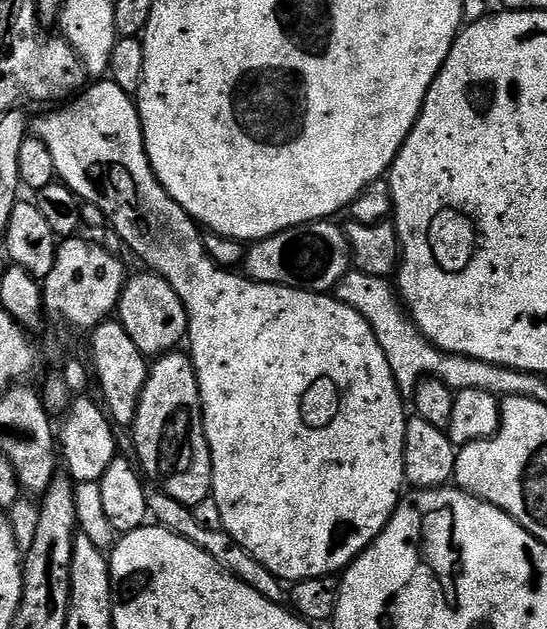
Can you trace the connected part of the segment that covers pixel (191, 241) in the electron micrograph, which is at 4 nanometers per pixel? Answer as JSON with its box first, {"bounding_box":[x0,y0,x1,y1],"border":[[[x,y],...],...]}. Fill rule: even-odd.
{"bounding_box":[35,77,407,585],"border":[[[105,77],[100,81],[93,81],[88,84],[74,98],[72,101],[66,102],[58,111],[50,113],[46,119],[41,119],[37,123],[37,131],[35,131],[36,138],[41,139],[43,145],[47,147],[51,155],[51,161],[53,162],[53,169],[56,178],[60,182],[64,183],[74,195],[77,196],[78,200],[82,204],[88,205],[90,203],[93,207],[98,207],[103,214],[109,218],[109,223],[113,226],[113,231],[146,263],[150,272],[159,274],[163,277],[163,281],[167,281],[167,285],[171,285],[171,289],[175,289],[175,293],[179,297],[179,301],[183,301],[185,306],[185,312],[187,313],[187,321],[189,322],[189,329],[187,332],[187,354],[193,361],[193,368],[197,374],[197,392],[201,395],[201,421],[205,425],[205,440],[209,446],[209,456],[211,457],[211,473],[213,474],[213,489],[211,497],[215,501],[215,505],[219,505],[219,517],[221,518],[221,526],[225,533],[229,534],[230,537],[242,547],[243,550],[248,553],[251,558],[255,561],[264,565],[267,570],[274,575],[277,580],[284,581],[289,585],[296,585],[302,583],[305,579],[324,579],[326,577],[336,576],[338,573],[344,572],[345,568],[356,559],[359,553],[363,553],[367,548],[373,544],[375,537],[379,537],[379,533],[387,525],[387,521],[395,513],[397,504],[401,502],[403,498],[403,490],[406,486],[405,482],[405,425],[407,422],[407,414],[405,415],[405,407],[401,404],[403,399],[403,393],[397,387],[397,383],[393,380],[393,374],[389,369],[389,362],[387,361],[383,349],[379,345],[377,338],[375,337],[373,330],[371,329],[365,318],[356,311],[351,309],[347,304],[342,303],[340,299],[334,297],[329,293],[322,293],[320,291],[306,291],[300,287],[284,287],[283,285],[275,285],[274,283],[257,283],[254,279],[248,277],[242,277],[240,274],[234,273],[232,270],[218,267],[217,264],[209,260],[208,255],[205,254],[205,240],[203,238],[203,231],[200,226],[187,214],[176,201],[174,201],[170,195],[165,192],[163,185],[155,177],[155,173],[151,169],[149,164],[149,158],[145,152],[145,142],[143,141],[143,133],[141,132],[141,119],[137,115],[137,105],[134,96],[130,92],[119,89],[119,85],[115,85],[112,79]]]}

